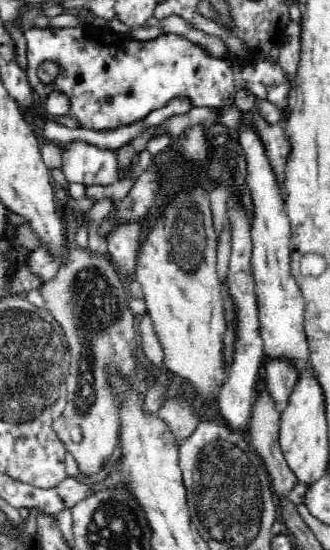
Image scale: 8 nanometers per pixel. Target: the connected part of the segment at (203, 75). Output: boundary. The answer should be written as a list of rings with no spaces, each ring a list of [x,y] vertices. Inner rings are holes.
[[[93,25],[65,28],[32,27],[23,31],[26,39],[27,67],[26,78],[28,86],[33,89],[38,100],[45,101],[54,93],[65,95],[68,101],[67,115],[76,119],[82,129],[94,131],[114,131],[126,125],[142,122],[152,111],[161,109],[176,96],[188,96],[195,107],[228,108],[234,106],[234,95],[239,89],[246,89],[257,98],[270,101],[280,112],[282,126],[291,113],[290,91],[292,83],[284,72],[279,61],[253,59],[233,63],[229,59],[214,59],[209,57],[198,45],[194,45],[184,36],[175,33],[162,33],[154,40],[138,41],[128,36],[120,35],[111,29],[98,28]],[[44,63],[58,65],[58,75],[50,83],[42,83],[38,79],[37,71]]]

